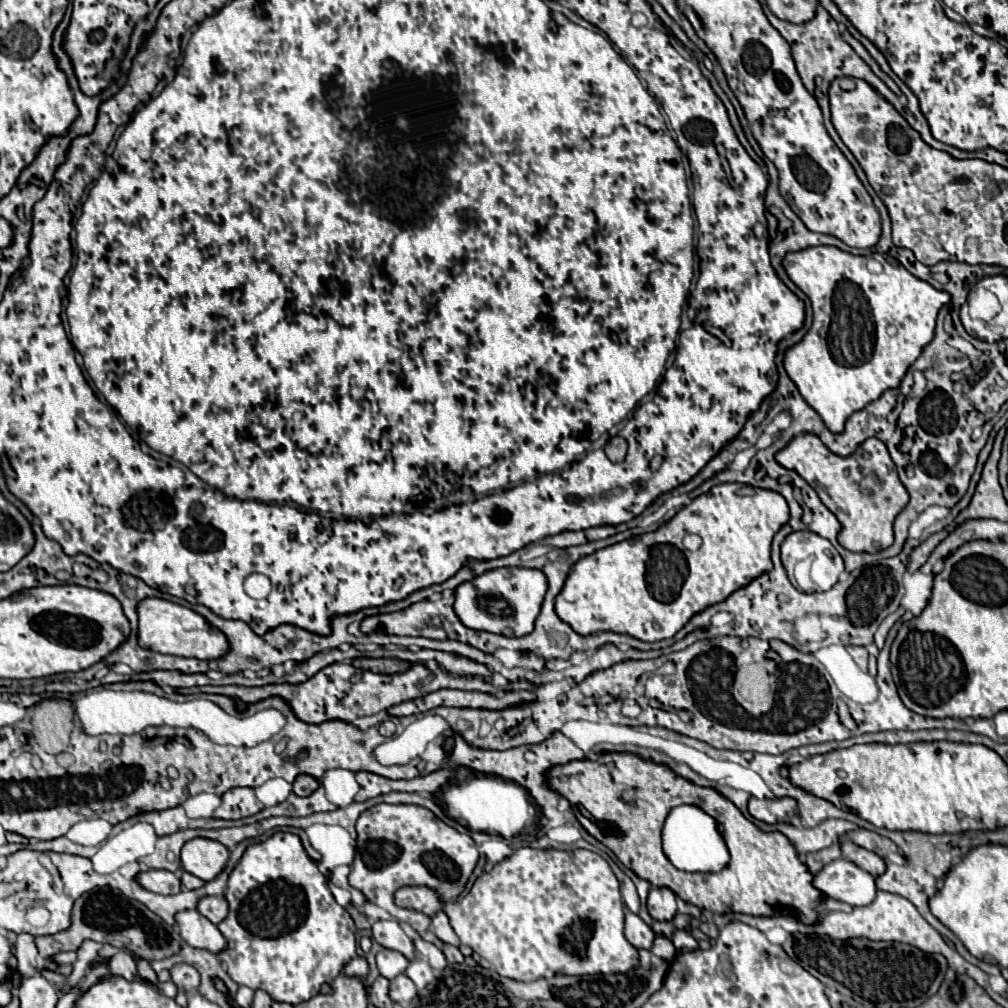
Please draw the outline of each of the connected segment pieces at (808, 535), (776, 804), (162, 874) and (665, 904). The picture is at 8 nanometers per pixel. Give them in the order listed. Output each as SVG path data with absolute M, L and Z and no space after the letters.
M793 532L787 536L781 544L781 560L789 578L799 590L801 586L795 578L795 566L807 558L811 558L809 578L815 584L813 592L831 590L837 584L839 574L845 570L843 558L833 548L833 544L813 532Z
M749 798L749 814L765 824L777 824L785 822L789 824L791 818L797 814L797 802L795 800L757 800Z
M145 870L141 876L137 876L137 882L155 892L155 894L177 894L181 892L181 880L167 870Z
M651 888L647 908L653 920L669 922L677 914L677 896L669 888Z

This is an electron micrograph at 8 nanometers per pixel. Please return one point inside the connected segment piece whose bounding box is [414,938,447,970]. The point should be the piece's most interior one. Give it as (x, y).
(432, 954)

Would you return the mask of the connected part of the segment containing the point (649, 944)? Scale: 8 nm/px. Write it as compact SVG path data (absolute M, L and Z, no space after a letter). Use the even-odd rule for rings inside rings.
M627 910L627 916L625 916L625 938L637 950L641 950L641 948L651 950L653 948L653 940L655 940L655 934L653 934L653 930L637 914L631 914Z

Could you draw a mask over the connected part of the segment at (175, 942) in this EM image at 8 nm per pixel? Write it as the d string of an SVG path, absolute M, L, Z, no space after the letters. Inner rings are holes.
M95 890L85 896L81 896L73 906L73 922L69 932L59 932L57 936L37 936L35 946L39 950L41 958L51 958L57 952L69 952L79 950L85 940L111 944L121 950L129 950L139 958L145 960L165 960L181 952L185 940L181 940L177 928L165 924L157 914L149 912L141 902L125 898L117 890Z

